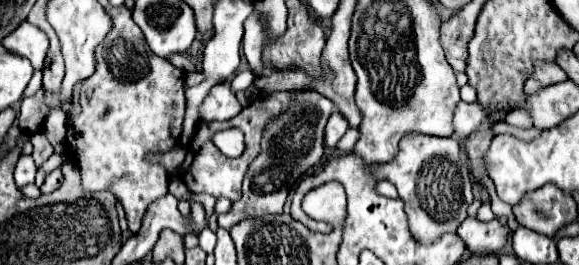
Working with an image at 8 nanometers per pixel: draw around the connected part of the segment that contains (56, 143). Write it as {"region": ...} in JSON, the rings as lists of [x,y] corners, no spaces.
{"region":[[[50,112],[44,124],[44,134],[48,142],[54,146],[56,152],[62,152],[66,144],[66,114],[64,112]]]}

